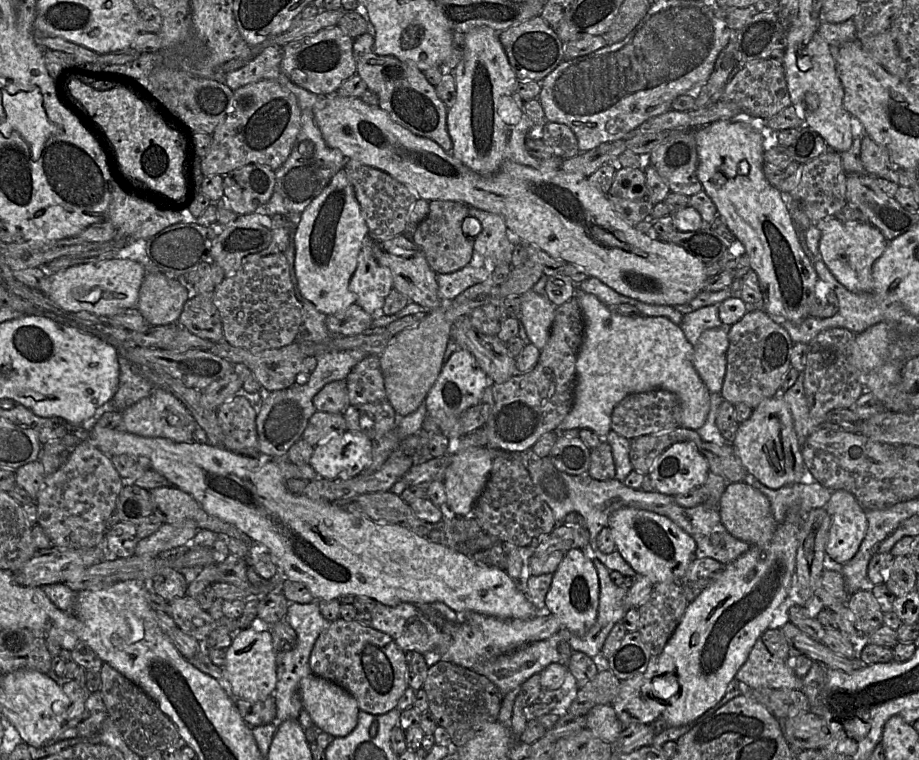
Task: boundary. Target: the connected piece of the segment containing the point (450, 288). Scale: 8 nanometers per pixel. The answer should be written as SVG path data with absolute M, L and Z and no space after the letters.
M476 257L467 266L447 274L437 274L439 296L442 301L451 301L469 287L490 280L492 269L487 259Z

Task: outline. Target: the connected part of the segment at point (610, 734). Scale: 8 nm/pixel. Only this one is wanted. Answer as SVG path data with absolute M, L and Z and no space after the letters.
M611 704L594 706L587 714L587 727L594 735L607 743L614 743L625 728Z

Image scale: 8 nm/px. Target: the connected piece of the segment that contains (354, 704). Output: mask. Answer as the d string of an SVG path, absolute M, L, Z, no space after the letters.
M315 674L303 678L299 686L300 697L304 708L309 713L313 724L332 737L345 737L358 723L359 706L357 700L335 682Z

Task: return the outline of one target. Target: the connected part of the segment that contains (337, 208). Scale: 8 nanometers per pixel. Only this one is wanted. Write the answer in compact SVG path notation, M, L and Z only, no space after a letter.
M341 169L298 217L294 231L294 270L299 290L318 311L328 316L356 303L356 296L350 291L349 283L367 237L368 227L353 186L345 170Z

